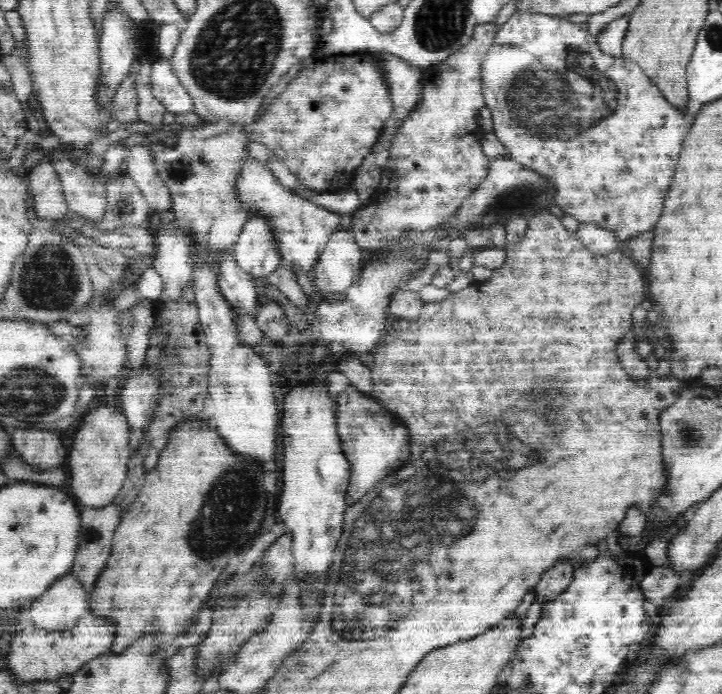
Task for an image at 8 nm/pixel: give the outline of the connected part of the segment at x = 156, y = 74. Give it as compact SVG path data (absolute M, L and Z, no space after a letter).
M169 59L154 61L150 83L153 97L159 100L168 112L175 115L193 112L192 97L183 88Z

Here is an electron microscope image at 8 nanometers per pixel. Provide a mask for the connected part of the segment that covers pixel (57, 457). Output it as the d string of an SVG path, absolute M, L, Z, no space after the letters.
M14 428L11 430L11 438L15 454L38 470L60 465L68 455L58 432Z

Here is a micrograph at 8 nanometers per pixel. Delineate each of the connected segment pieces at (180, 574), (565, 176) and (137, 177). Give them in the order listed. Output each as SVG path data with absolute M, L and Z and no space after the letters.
M190 422L190 424L182 424L178 428L174 428L174 432L169 434L167 445L161 450L156 468L147 472L145 484L142 486L140 493L130 505L130 508L123 514L122 520L114 532L114 545L111 545L111 554L108 558L104 570L101 572L98 580L95 582L95 587L89 592L89 606L90 612L98 612L98 616L108 616L110 620L114 620L114 624L118 626L118 634L114 637L114 644L108 651L109 653L124 652L130 644L134 644L134 640L138 640L138 636L142 636L142 632L158 632L158 644L161 648L168 648L170 643L180 636L181 632L187 628L180 628L180 626L188 626L195 620L194 614L202 609L202 604L208 598L208 592L212 590L212 584L218 580L220 572L226 567L228 561L238 554L238 550L248 545L248 542L253 542L260 534L258 532L258 524L262 522L266 512L266 496L268 492L264 490L264 474L270 474L270 470L264 468L264 464L259 464L257 460L247 460L244 457L238 458L238 454L222 442L217 432L210 430L208 422Z
M516 12L507 22L497 30L494 42L486 53L481 66L483 99L485 106L490 110L493 118L493 132L498 140L507 148L509 156L521 165L540 175L546 175L550 182L556 185L556 204L558 212L576 218L580 223L592 223L606 228L616 235L618 240L629 240L640 232L652 232L670 190L670 180L674 176L674 168L678 162L678 154L682 150L682 138L689 133L692 117L686 109L680 109L662 96L661 89L657 87L640 66L622 56L610 56L602 52L596 36L587 30L582 30L580 24L570 23L568 18L558 19L550 15L539 15L529 12Z
M142 144L132 146L125 169L145 196L154 218L161 211L173 208L171 192L154 167L154 155L150 154L150 147Z

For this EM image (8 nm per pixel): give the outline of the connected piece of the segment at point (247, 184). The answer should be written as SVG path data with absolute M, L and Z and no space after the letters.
M254 158L244 162L244 168L240 170L236 178L236 192L234 193L242 198L248 210L262 214L263 219L270 223L274 244L281 255L280 259L284 264L290 264L294 272L306 271L306 274L311 274L330 236L342 224L340 214L318 206L308 199L303 199L291 189L278 184L272 172L268 172Z

